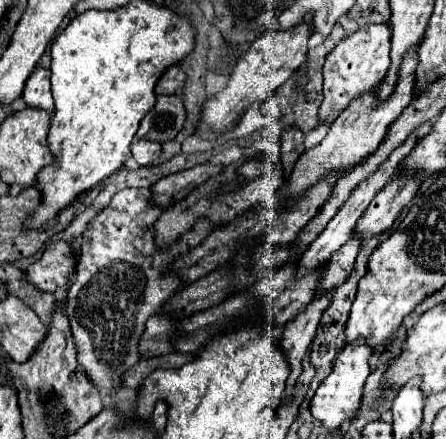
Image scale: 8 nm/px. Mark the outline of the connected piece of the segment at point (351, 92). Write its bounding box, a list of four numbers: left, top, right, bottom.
[319,23,391,119]

